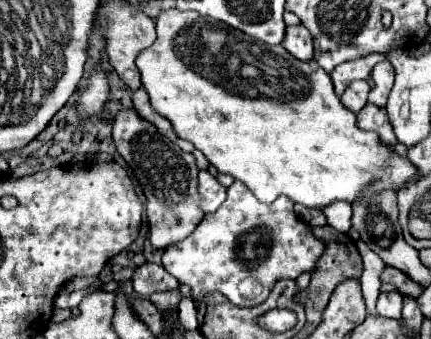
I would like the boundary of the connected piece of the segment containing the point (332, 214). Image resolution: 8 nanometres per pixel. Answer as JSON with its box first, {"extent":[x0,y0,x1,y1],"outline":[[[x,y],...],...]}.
{"extent":[321,202,351,232],"outline":[[[335,202],[333,206],[325,206],[325,210],[321,210],[321,212],[327,218],[327,224],[333,226],[337,232],[347,232],[351,228],[349,202]]]}

